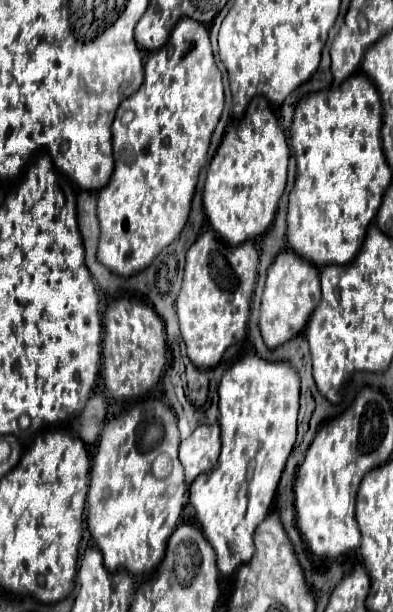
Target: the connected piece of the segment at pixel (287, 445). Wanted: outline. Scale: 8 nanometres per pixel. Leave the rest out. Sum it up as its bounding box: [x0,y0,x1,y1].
[189,354,299,578]

